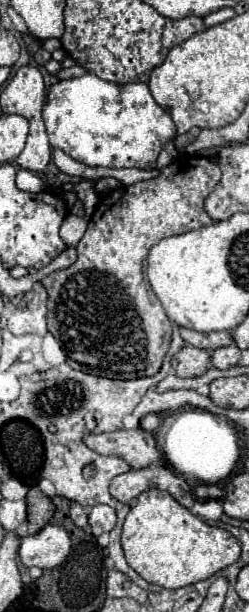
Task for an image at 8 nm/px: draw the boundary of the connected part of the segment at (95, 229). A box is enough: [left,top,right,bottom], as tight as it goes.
[42,155,222,381]

